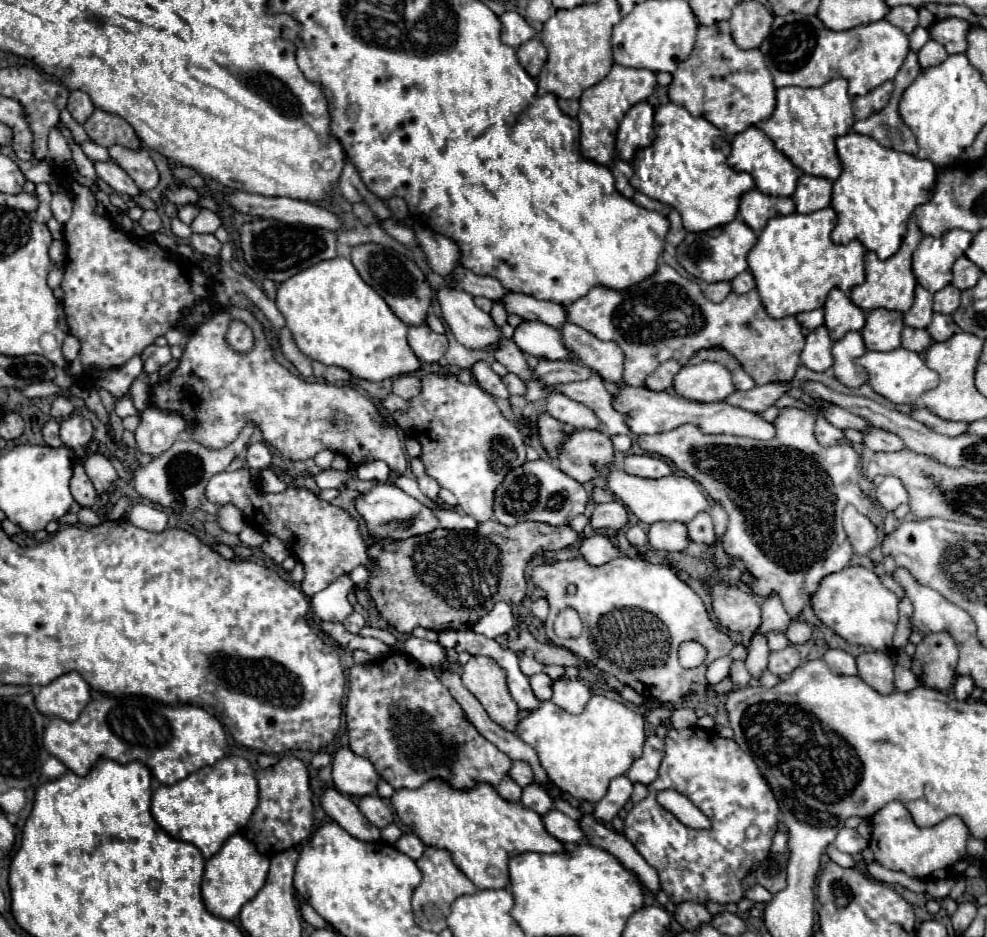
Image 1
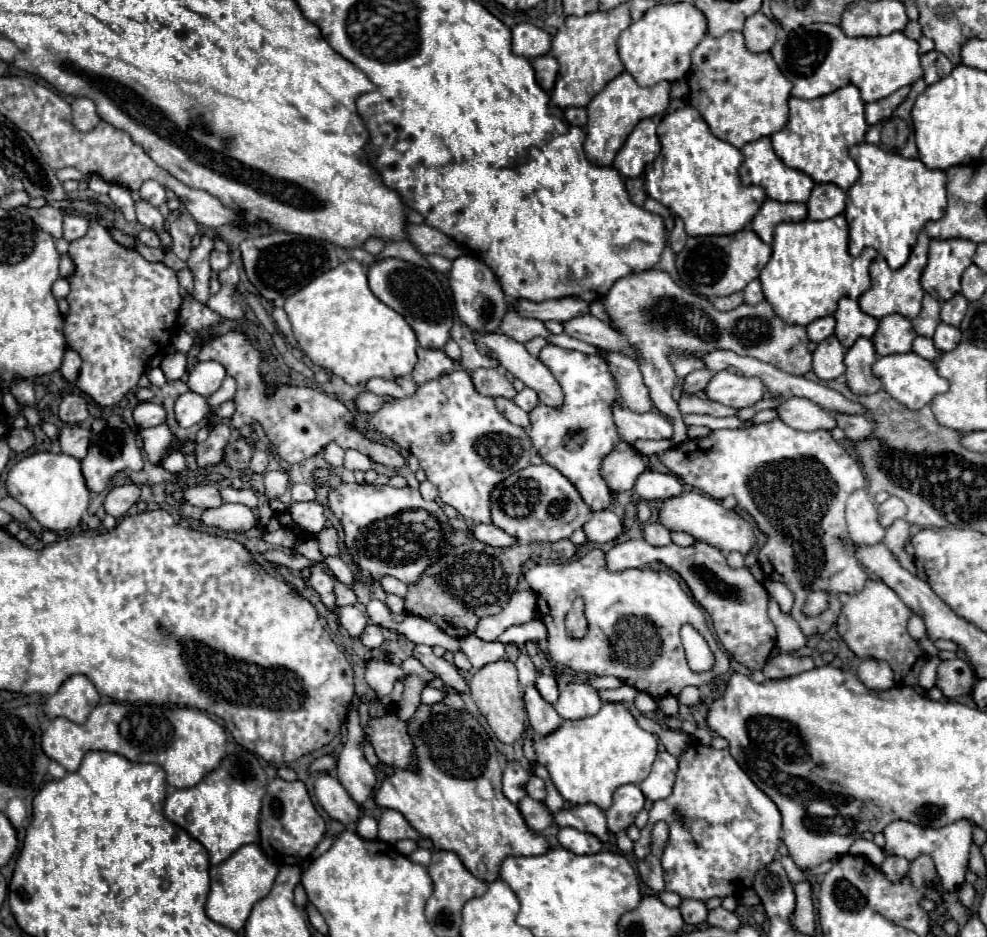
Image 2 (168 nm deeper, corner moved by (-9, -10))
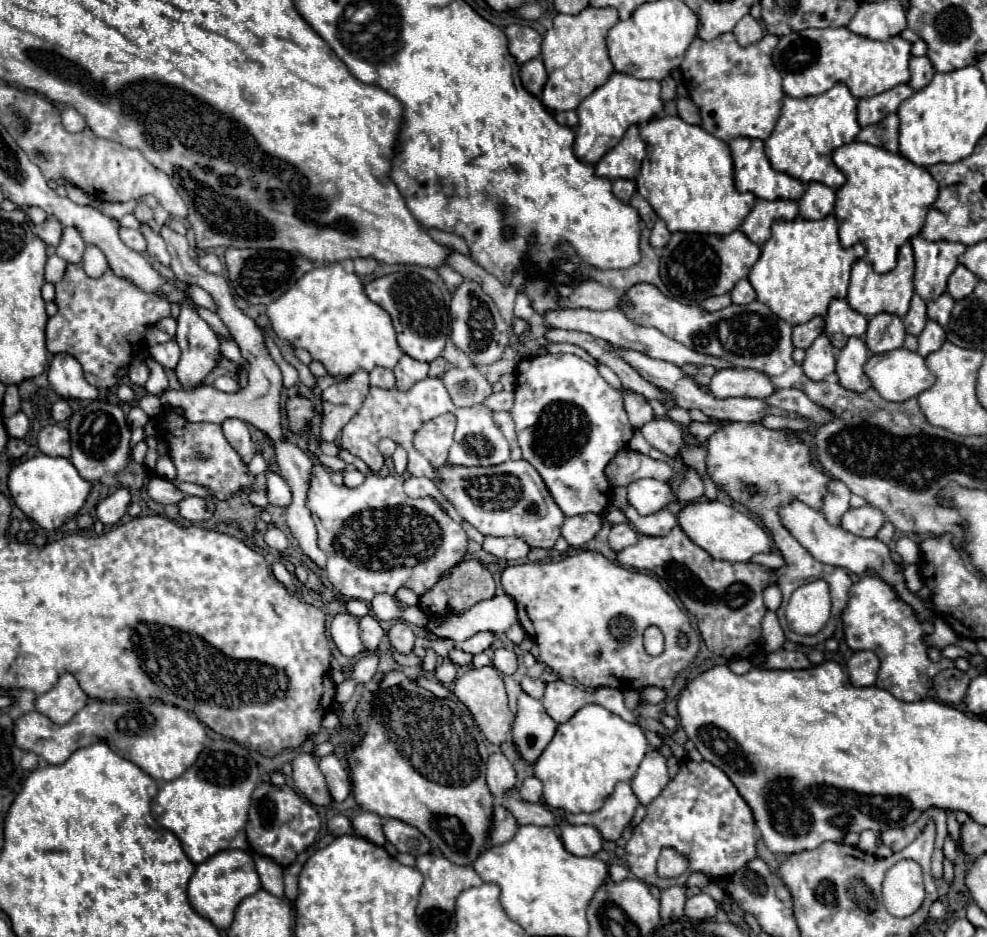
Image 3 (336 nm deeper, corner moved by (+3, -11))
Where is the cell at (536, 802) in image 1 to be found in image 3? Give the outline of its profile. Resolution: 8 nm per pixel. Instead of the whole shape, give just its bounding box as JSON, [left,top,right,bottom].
[489,803,517,845]

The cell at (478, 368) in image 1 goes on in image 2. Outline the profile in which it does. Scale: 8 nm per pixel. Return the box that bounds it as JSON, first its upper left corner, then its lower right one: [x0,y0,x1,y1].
[495,398,529,428]

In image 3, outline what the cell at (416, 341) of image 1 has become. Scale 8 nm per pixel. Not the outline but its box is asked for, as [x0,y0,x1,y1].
[393,355,429,391]

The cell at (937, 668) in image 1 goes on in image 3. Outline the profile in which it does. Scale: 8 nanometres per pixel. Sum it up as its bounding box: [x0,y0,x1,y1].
[933,669,969,703]

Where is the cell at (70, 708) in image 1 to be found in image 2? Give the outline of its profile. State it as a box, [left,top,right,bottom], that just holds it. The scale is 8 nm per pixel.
[45,674,99,724]

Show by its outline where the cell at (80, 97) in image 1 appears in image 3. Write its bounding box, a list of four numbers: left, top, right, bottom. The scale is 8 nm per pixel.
[61,107,85,133]

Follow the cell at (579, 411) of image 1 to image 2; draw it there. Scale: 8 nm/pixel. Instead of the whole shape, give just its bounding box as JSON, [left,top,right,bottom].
[481,332,561,406]

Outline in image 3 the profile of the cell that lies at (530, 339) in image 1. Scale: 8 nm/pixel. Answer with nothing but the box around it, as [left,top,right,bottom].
[511,353,633,517]

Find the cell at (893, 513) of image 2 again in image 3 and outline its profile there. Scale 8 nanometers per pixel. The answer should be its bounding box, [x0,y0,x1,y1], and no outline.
[841,505,885,537]

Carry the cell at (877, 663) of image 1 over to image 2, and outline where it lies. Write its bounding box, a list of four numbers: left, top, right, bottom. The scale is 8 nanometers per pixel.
[857,658,893,690]

